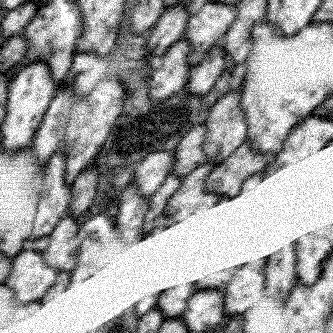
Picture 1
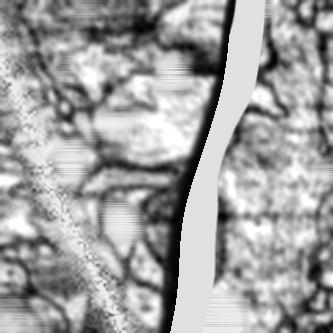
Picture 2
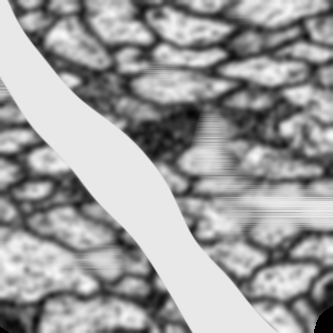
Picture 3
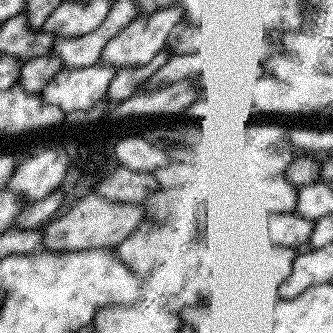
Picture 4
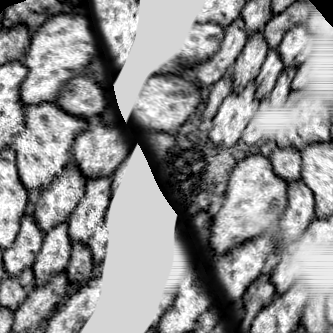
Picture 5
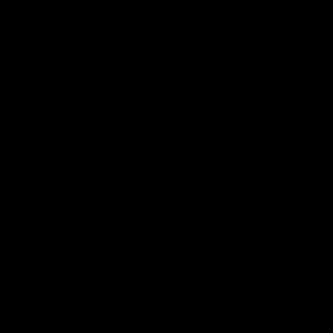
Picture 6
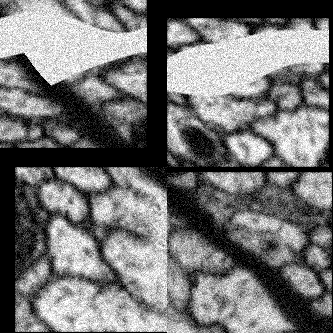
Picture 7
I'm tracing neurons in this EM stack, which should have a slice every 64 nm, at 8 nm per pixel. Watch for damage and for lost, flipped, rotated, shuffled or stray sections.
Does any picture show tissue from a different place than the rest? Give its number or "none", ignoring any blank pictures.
2

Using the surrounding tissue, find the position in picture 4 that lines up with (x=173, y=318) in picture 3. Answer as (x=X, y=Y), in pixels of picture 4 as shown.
(x=207, y=302)

